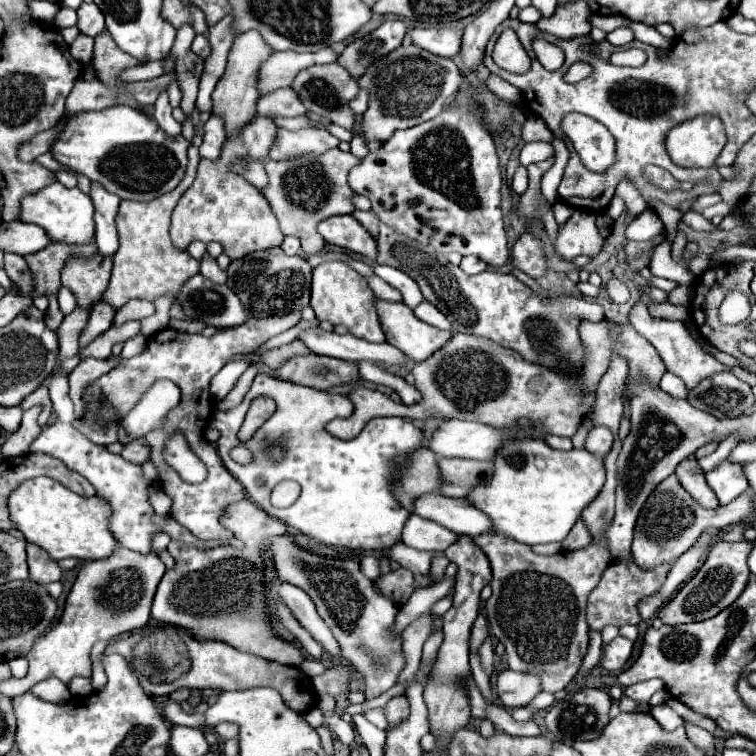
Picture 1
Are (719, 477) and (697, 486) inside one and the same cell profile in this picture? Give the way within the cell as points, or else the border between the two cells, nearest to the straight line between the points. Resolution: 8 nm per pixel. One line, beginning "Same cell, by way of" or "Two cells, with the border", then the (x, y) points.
Two cells, with the border (706, 474), (706, 481), (709, 484), (709, 487), (711, 487), (711, 489), (714, 491), (714, 494), (717, 496), (720, 506)

